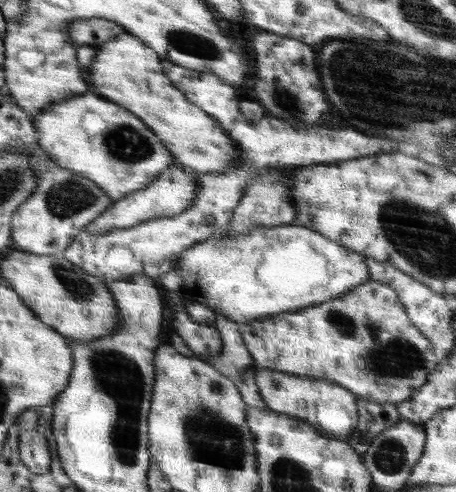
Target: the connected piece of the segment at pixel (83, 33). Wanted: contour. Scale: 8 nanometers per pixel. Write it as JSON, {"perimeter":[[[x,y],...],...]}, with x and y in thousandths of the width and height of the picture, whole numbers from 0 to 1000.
{"perimeter":[[[193,37],[160,43],[151,53],[151,71],[164,89],[211,96],[224,85],[243,81],[254,73],[281,67],[254,43],[228,37]]]}

